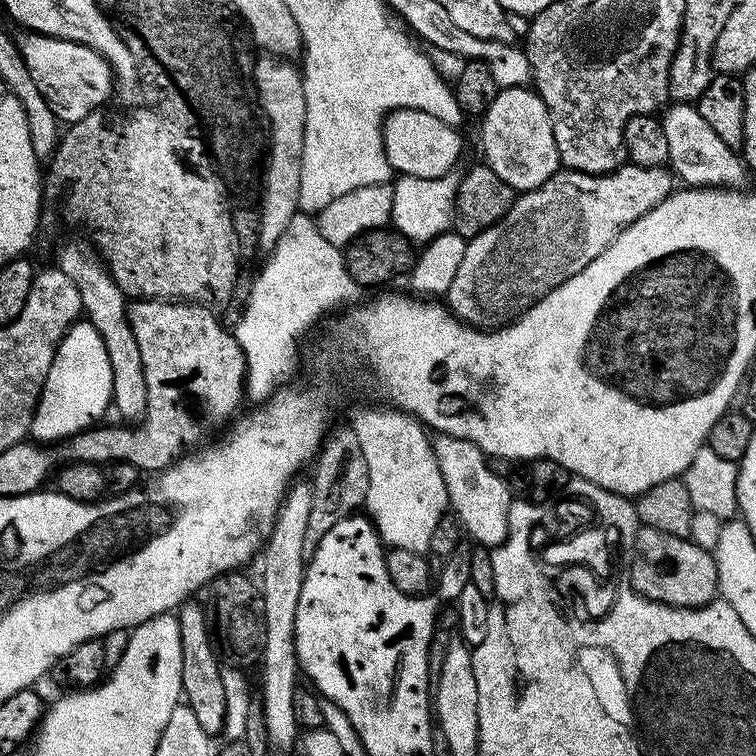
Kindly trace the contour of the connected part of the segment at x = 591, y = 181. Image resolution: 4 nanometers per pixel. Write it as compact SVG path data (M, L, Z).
M631 162L605 176L556 171L537 189L519 193L499 224L468 240L458 274L446 293L448 311L477 330L511 324L562 282L586 270L620 231L671 196L672 180L667 167L643 168Z

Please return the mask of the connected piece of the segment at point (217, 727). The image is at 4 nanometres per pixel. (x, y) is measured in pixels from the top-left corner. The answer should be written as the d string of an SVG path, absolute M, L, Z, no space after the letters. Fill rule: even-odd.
M196 598L185 600L178 609L178 619L182 630L182 696L188 708L194 710L194 718L198 718L202 730L206 730L208 736L216 738L224 731L226 698L222 691L222 665L216 659L216 652L210 642L205 605L201 601L199 604Z

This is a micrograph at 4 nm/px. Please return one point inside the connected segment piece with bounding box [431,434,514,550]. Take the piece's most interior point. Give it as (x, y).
(479, 497)

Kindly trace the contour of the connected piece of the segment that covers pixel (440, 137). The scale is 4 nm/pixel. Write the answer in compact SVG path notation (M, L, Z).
M394 108L383 117L381 138L384 143L386 158L392 167L393 173L400 176L413 176L414 178L442 178L453 171L452 167L460 160L464 152L464 140L456 133L457 129L434 118L434 114L414 110L413 108Z

